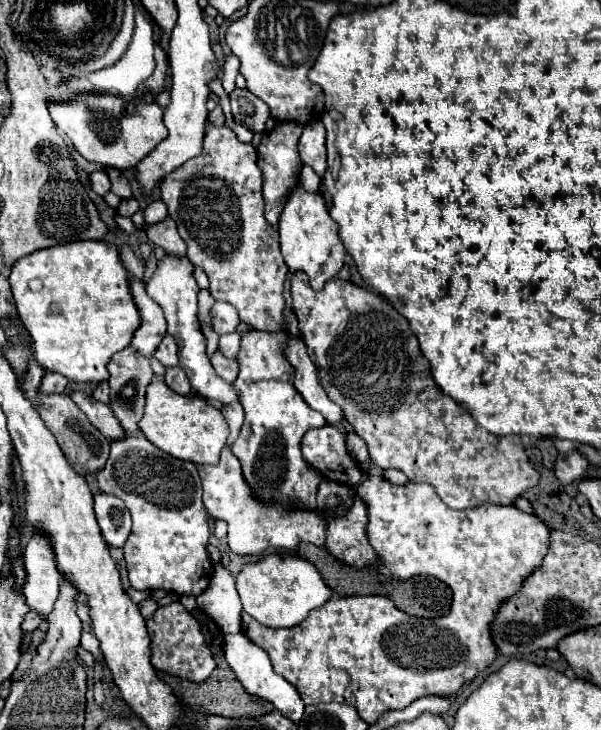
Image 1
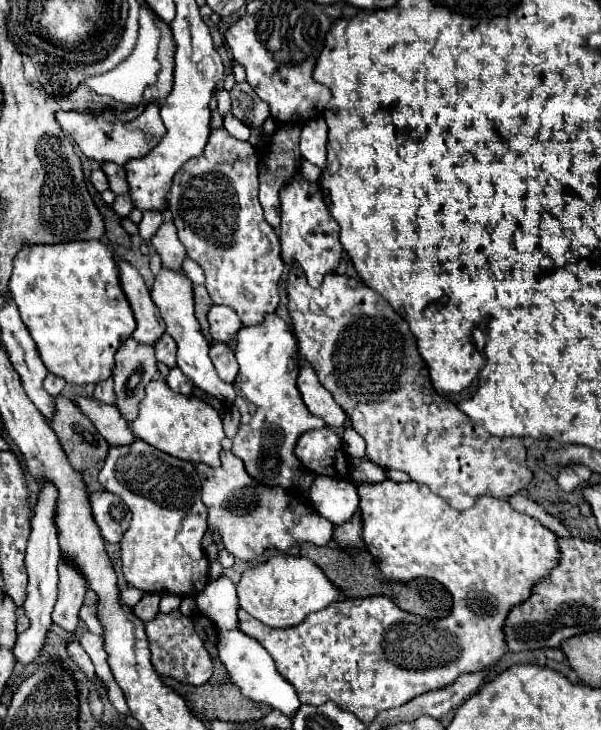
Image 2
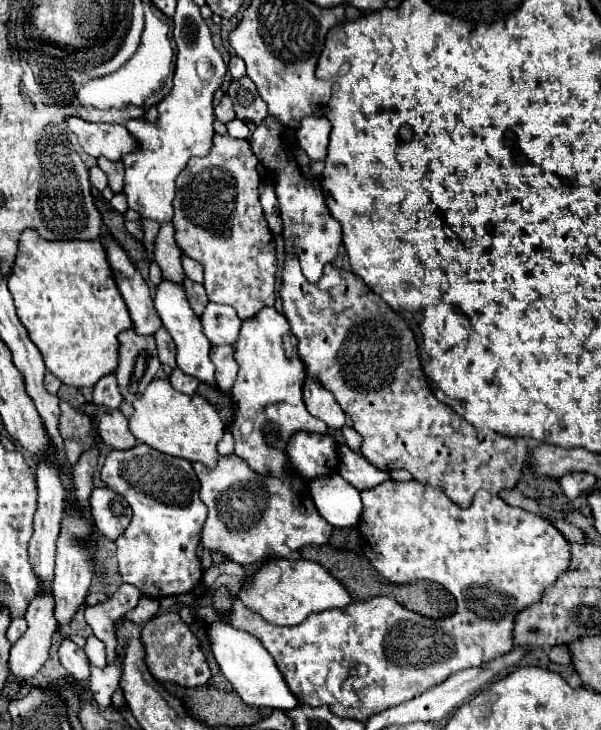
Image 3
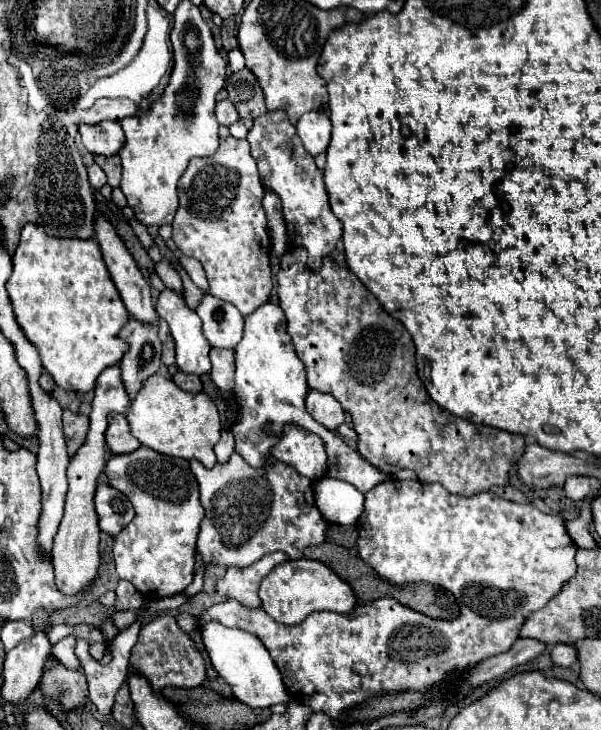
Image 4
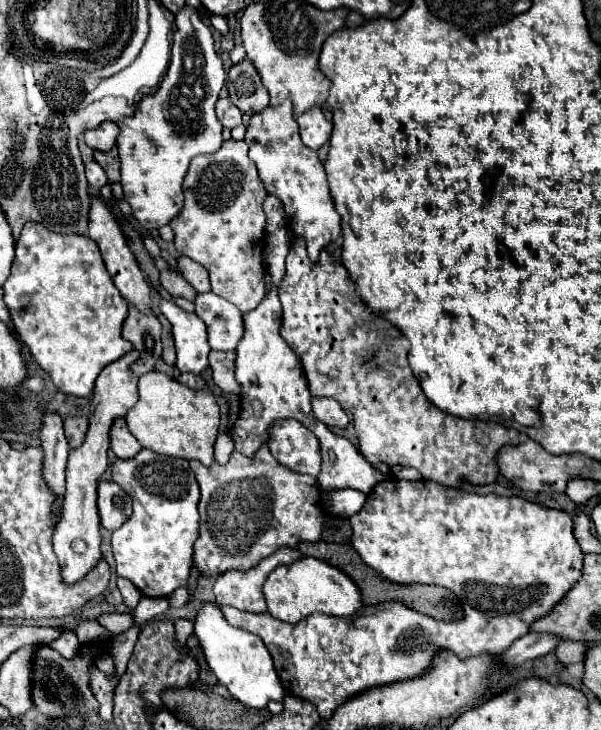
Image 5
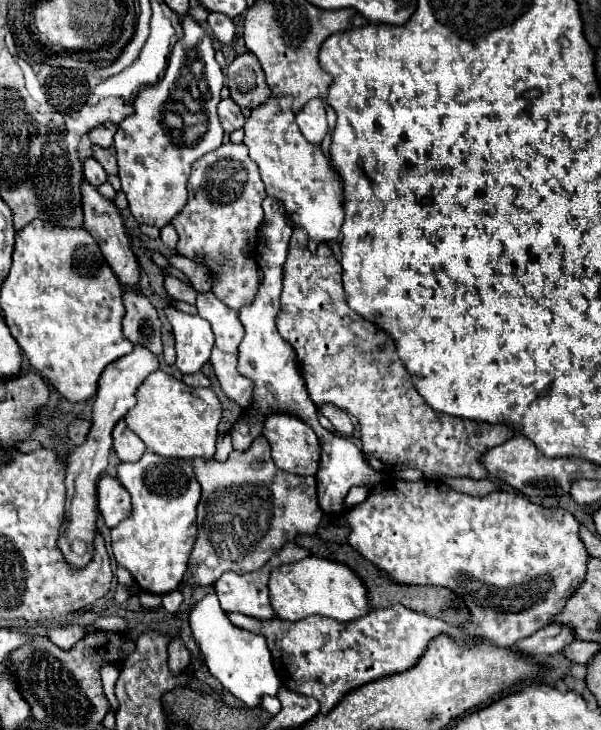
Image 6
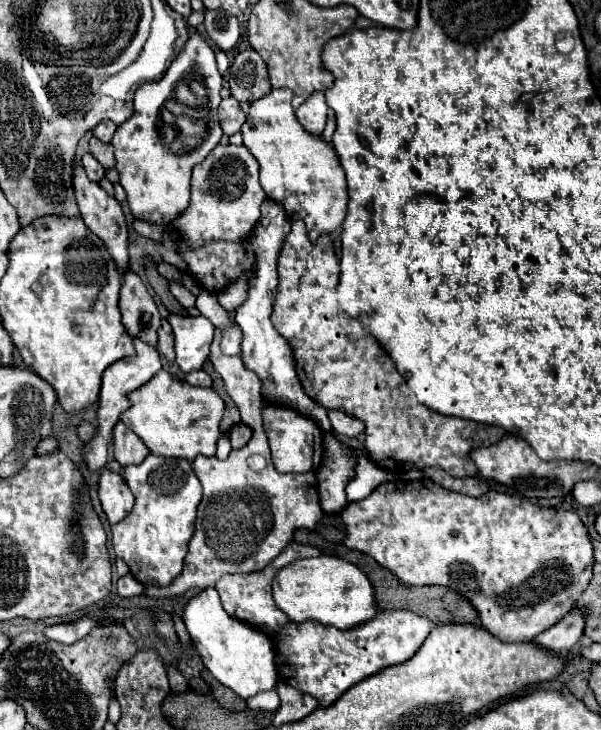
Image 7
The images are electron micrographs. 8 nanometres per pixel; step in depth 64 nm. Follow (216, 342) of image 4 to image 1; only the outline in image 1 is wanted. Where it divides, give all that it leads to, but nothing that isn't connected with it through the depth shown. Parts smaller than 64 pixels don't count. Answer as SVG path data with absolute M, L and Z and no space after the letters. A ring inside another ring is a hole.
M216 300L214 306L212 306L212 310L210 310L210 316L212 316L214 330L216 330L220 336L234 332L236 326L240 324L240 318L238 318L236 308L232 308L232 304L228 304L228 302Z

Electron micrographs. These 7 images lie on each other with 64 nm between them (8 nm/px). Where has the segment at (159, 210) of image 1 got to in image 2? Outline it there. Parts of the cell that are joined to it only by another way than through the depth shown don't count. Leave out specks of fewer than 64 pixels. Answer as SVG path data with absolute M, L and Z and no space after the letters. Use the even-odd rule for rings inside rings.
M156 210L144 212L144 218L142 218L142 222L138 224L140 236L142 236L144 242L150 242L152 234L158 230L158 226L162 224L162 220L164 220L164 214L162 214L162 212L156 212Z

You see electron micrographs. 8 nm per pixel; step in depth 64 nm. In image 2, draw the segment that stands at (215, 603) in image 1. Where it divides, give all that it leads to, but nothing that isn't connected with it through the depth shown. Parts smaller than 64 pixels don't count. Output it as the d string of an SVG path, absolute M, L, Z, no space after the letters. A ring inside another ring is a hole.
M220 576L214 582L208 582L208 586L196 596L198 610L204 612L208 618L212 618L218 628L222 630L236 630L238 628L238 594L236 586L230 578Z

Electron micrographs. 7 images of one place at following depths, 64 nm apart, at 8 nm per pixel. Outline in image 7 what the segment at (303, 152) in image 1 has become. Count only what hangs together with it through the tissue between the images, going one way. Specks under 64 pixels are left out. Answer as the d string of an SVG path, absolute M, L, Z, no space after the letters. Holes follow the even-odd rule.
M316 92L296 110L296 116L306 132L318 136L324 132L324 126L326 126L326 110L328 106L324 102L324 94Z

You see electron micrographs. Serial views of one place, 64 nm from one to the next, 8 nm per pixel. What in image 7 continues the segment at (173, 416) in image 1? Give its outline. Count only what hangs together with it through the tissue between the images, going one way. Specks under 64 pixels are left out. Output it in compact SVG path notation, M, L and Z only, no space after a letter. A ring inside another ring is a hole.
M160 370L148 384L130 392L132 406L120 416L120 420L142 438L152 454L164 458L194 460L198 454L214 456L216 442L220 438L218 424L224 414L224 402L212 388L196 388L184 380L174 378L170 372Z

